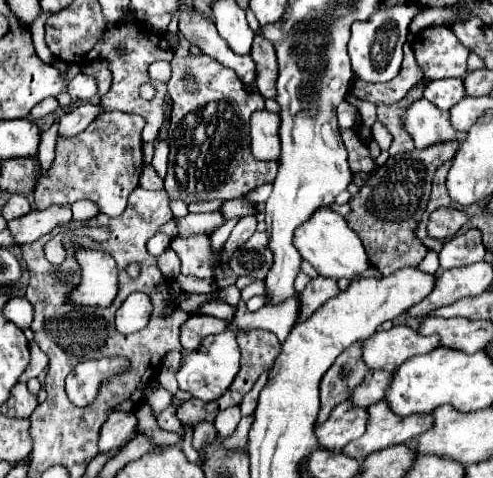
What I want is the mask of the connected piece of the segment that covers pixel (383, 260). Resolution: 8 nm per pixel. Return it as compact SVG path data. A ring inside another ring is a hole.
M444 142L424 150L390 156L388 162L378 166L350 198L350 212L344 220L360 236L370 264L378 268L382 276L390 276L398 268L418 266L424 260L428 248L414 236L414 228L426 210L436 168L452 160L456 150L458 142Z

